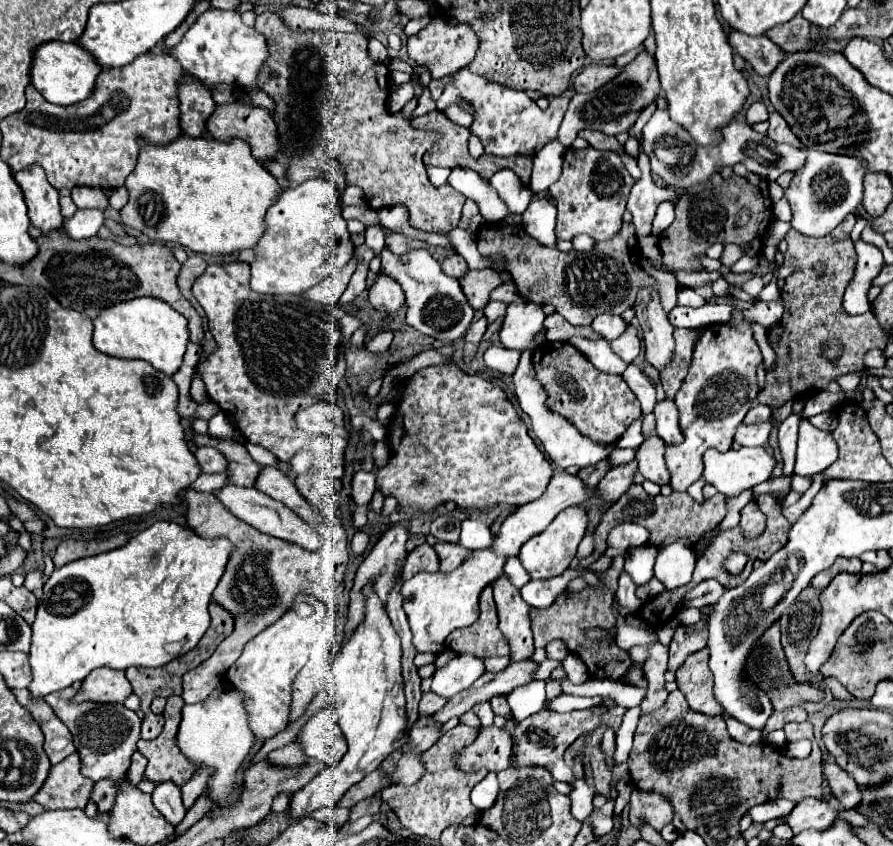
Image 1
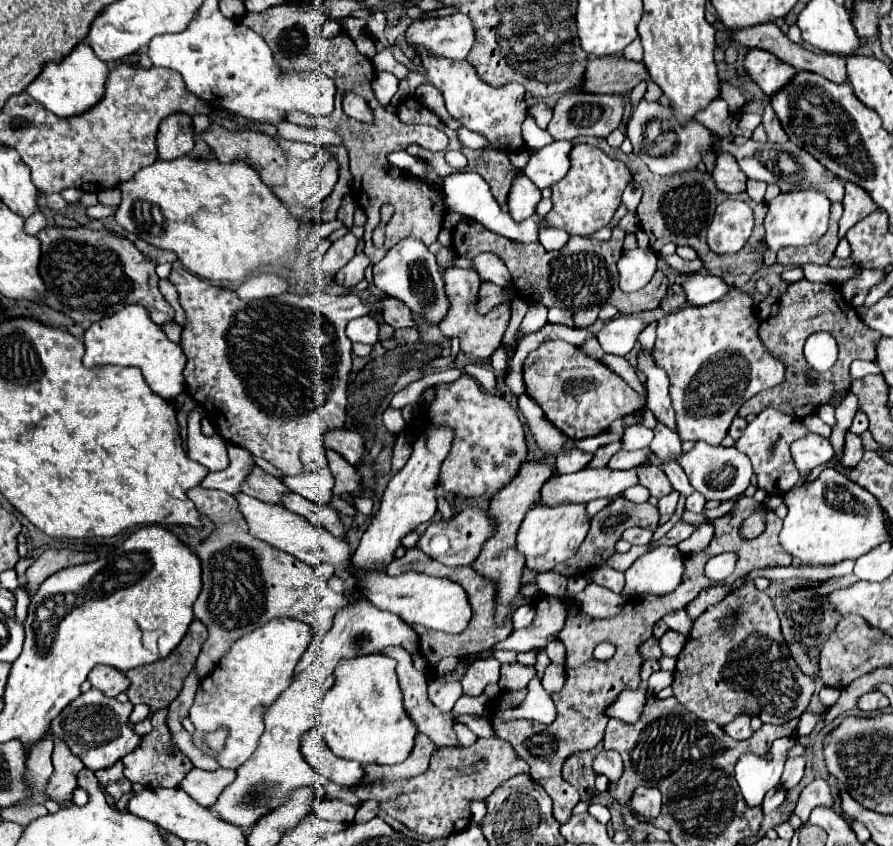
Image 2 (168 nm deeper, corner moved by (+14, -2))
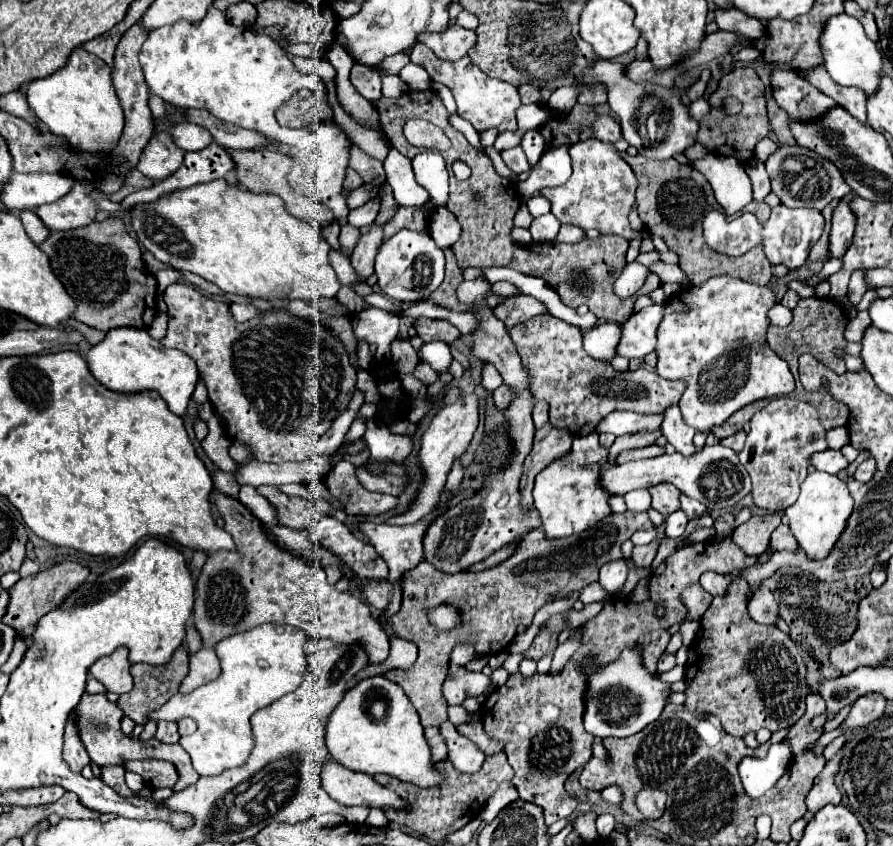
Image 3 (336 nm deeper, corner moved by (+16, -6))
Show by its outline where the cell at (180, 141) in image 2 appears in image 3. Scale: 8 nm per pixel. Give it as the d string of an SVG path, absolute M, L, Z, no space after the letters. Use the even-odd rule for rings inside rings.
M156 131L140 155L138 171L154 181L164 181L182 165L182 161L184 151L174 145L172 135L168 131Z

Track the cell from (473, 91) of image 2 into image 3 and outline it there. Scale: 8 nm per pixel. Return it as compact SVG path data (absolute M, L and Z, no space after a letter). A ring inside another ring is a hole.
M416 43L416 47L410 53L410 61L416 65L422 65L428 71L432 81L440 81L442 85L446 85L452 91L452 95L458 103L458 115L464 117L466 121L470 121L476 131L486 131L490 127L496 127L500 133L518 129L518 125L516 125L516 109L520 107L518 89L506 81L488 77L480 67L476 67L470 61L470 57L462 57L458 61L446 63L446 61L438 59L432 53L432 49L428 49L424 43Z

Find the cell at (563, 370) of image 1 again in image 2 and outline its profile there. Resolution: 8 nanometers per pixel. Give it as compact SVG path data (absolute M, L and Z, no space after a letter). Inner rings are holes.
M548 341L532 351L524 361L526 393L542 407L550 423L554 423L570 439L584 439L608 431L610 423L644 405L644 399L596 359L586 359L576 345L566 341Z

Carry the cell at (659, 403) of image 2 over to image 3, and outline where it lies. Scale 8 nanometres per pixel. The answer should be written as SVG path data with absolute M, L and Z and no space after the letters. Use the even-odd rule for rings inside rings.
M668 407L668 411L664 411L664 423L660 429L662 429L664 437L668 439L668 443L672 443L676 447L676 451L682 453L684 457L690 457L698 451L692 441L696 429L684 423L678 407Z

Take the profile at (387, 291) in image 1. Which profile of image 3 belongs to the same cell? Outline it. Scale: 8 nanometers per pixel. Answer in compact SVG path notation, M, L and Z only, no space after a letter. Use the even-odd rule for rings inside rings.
M420 317L416 323L416 331L418 337L422 337L422 341L446 341L452 343L454 339L460 337L460 331L456 331L456 327L448 321L440 321L440 319L426 319Z

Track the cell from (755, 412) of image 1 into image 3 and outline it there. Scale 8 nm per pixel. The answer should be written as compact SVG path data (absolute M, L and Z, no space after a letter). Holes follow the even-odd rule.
M738 431L736 435L732 435L732 437L726 437L726 439L722 439L720 443L722 443L724 447L730 447L732 451L740 453L740 451L742 451L742 447L744 447L744 441L746 441L746 433L744 433L744 431Z

